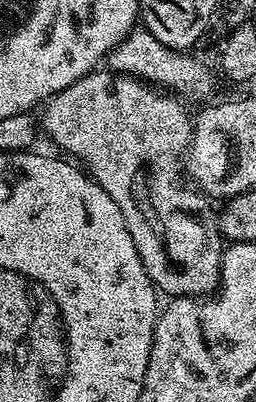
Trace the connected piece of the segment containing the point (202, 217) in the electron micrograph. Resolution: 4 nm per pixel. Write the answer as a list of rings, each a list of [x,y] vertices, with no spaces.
[[[95,70],[90,72],[84,78],[77,80],[72,86],[60,90],[55,96],[51,96],[49,100],[45,101],[44,107],[41,109],[41,112],[43,111],[42,120],[40,116],[41,131],[45,135],[47,132],[54,139],[55,146],[63,148],[67,152],[63,152],[67,157],[73,158],[79,165],[84,166],[85,171],[106,191],[108,198],[112,198],[112,202],[116,202],[116,206],[120,206],[120,210],[126,219],[128,234],[132,234],[132,242],[144,262],[144,270],[159,293],[165,294],[167,292],[167,297],[170,298],[177,298],[179,296],[209,297],[211,294],[217,292],[218,283],[222,277],[224,240],[218,231],[215,217],[213,215],[211,217],[209,216],[211,201],[184,179],[183,160],[192,143],[194,134],[191,113],[186,113],[187,105],[179,97],[161,88],[156,88],[153,84],[147,84],[145,80],[140,80],[136,76],[115,74],[110,70],[105,70],[106,72],[102,71]]]

